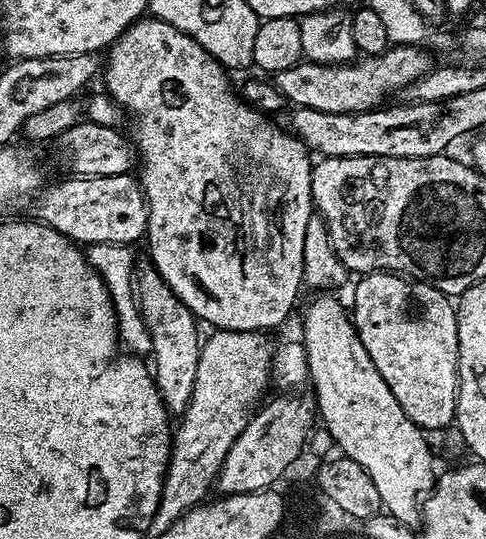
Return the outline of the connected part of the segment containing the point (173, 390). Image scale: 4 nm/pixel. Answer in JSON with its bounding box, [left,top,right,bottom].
[133,259,201,415]

